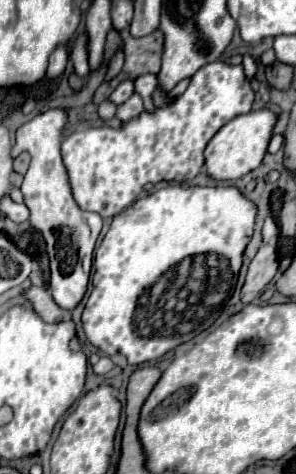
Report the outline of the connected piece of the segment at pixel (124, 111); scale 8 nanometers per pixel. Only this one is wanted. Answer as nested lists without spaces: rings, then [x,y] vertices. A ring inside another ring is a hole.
[[[133,94],[127,102],[123,102],[121,106],[117,106],[117,118],[121,122],[127,122],[127,120],[133,120],[135,116],[139,116],[143,112],[143,100],[139,94]]]

